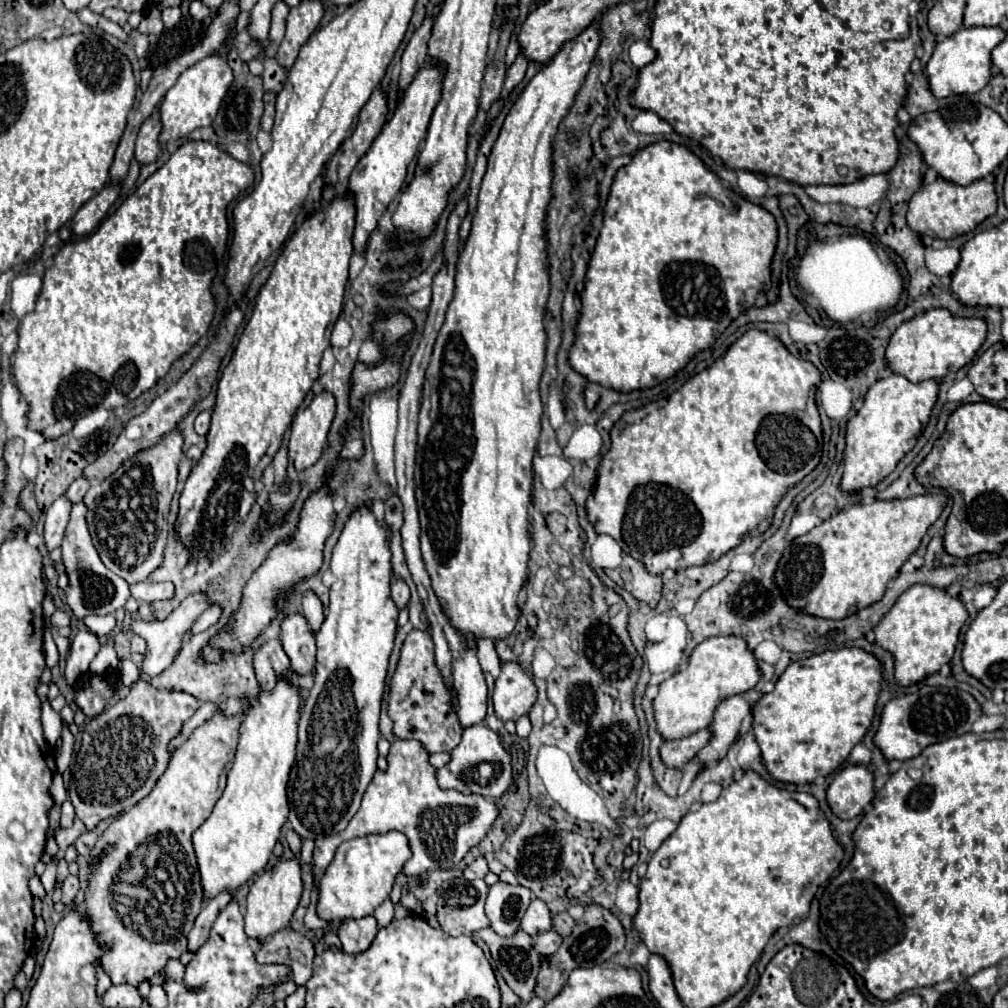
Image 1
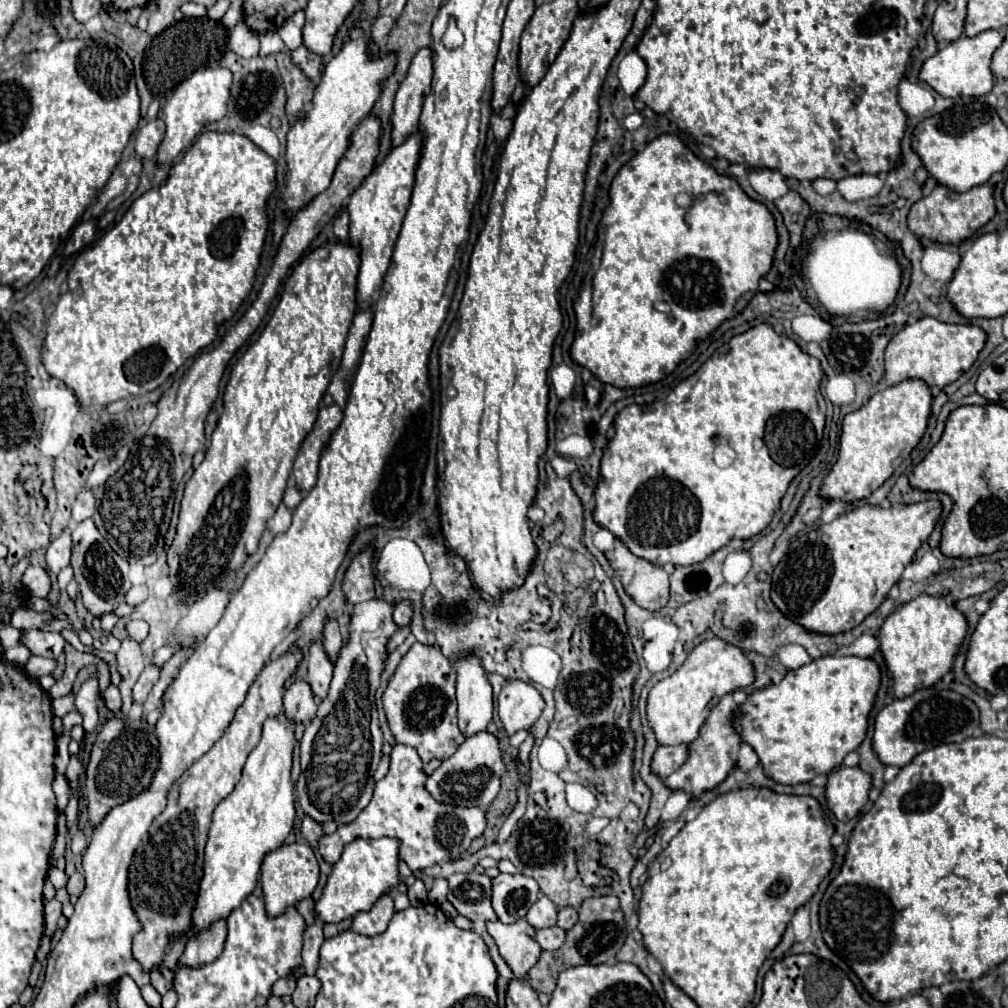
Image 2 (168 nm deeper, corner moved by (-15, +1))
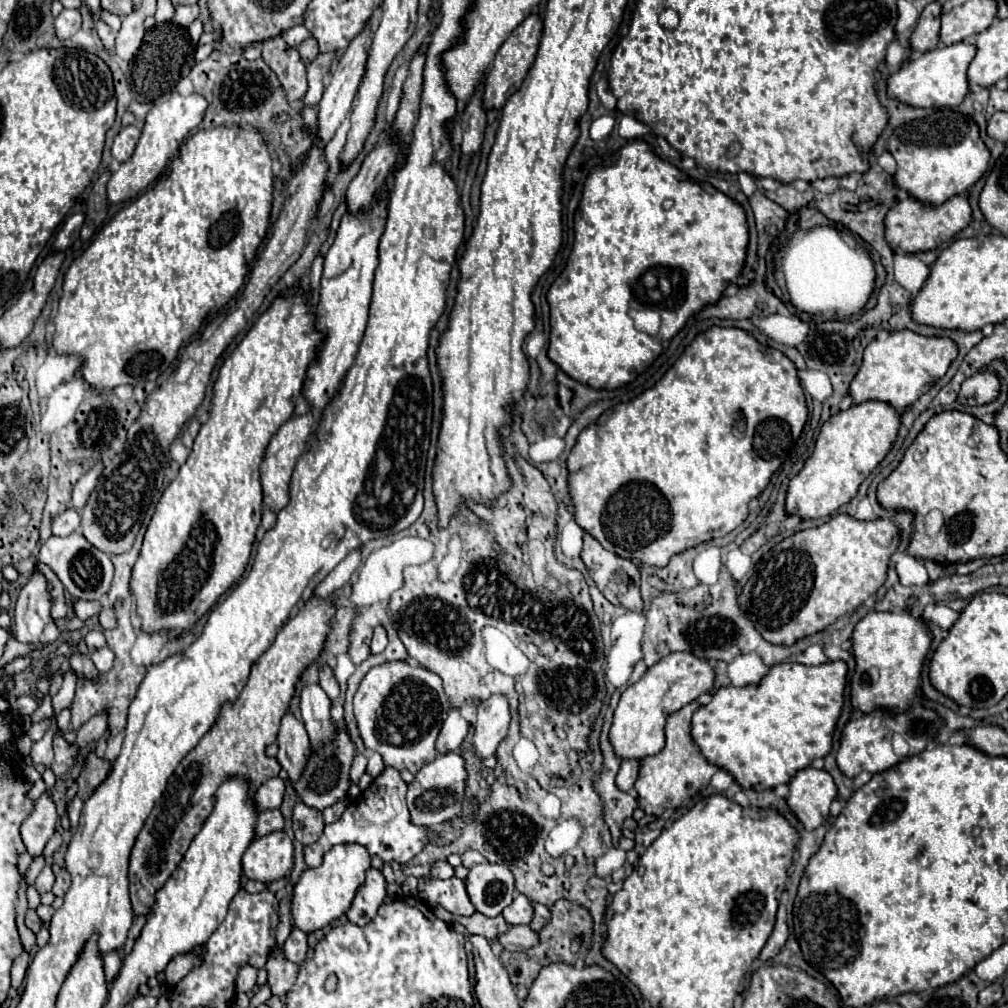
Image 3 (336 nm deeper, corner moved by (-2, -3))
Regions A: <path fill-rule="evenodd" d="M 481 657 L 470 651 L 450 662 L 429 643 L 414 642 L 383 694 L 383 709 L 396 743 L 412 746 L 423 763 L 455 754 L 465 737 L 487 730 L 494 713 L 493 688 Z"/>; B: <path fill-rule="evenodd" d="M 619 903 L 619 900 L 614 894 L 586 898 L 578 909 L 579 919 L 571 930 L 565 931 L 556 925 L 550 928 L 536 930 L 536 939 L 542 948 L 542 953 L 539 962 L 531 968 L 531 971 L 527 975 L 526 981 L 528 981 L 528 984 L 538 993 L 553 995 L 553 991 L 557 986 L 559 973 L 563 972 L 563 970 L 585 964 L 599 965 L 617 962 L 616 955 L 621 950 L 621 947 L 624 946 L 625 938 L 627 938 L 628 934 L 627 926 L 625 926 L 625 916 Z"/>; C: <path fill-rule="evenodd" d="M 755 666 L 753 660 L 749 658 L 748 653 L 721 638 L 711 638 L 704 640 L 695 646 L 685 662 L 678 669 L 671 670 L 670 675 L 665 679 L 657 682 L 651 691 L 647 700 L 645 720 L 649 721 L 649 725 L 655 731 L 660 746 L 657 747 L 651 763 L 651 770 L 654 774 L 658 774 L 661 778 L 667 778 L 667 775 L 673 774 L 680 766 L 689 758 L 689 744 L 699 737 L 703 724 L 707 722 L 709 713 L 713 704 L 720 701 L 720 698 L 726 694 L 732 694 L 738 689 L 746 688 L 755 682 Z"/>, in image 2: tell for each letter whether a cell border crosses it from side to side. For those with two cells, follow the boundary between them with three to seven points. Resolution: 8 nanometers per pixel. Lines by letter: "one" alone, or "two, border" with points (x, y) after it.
A: two, border (452, 662), (452, 668), (455, 673), (457, 727), (464, 734)
B: two, border (566, 931), (561, 946), (554, 950), (542, 951)
C: two, border (660, 745), (674, 745), (678, 743), (685, 743), (687, 745)

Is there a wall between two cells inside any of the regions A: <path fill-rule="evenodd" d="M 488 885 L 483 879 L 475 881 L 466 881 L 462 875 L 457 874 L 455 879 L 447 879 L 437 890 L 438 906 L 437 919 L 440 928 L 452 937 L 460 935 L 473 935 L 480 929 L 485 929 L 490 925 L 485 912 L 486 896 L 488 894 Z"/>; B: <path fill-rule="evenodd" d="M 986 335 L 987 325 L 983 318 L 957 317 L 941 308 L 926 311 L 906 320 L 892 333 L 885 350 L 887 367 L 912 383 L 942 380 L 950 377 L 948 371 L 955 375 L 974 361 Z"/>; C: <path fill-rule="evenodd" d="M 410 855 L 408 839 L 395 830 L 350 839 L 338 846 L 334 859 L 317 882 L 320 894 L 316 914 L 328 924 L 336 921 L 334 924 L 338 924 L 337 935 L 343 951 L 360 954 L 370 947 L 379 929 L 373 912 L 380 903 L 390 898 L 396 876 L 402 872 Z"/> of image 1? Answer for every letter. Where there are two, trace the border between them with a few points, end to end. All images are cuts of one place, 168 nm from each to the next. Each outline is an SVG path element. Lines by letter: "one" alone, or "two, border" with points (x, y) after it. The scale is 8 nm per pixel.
A: one
B: one
C: two, border (372, 915), (368, 914), (360, 918), (343, 918), (337, 923)

